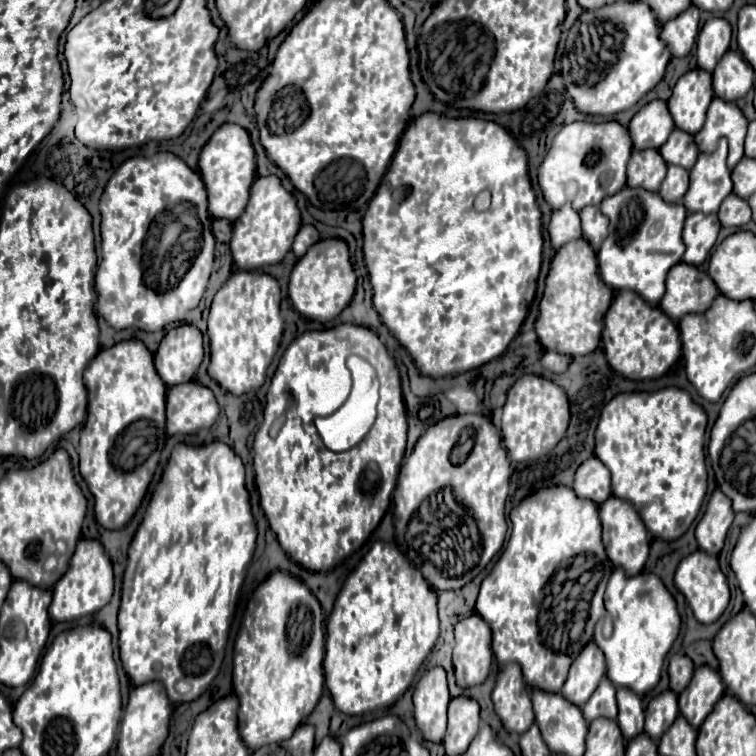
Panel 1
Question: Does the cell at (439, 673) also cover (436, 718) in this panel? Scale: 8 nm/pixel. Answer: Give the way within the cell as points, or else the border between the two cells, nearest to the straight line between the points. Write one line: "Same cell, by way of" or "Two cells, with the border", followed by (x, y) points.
Same cell, by way of (444, 696)

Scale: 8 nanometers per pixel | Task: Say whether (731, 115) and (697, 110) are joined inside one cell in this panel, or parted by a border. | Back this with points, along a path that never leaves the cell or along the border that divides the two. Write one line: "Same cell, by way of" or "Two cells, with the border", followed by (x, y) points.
Two cells, with the border (694, 135), (698, 134), (703, 129), (703, 126), (706, 122), (708, 109), (710, 108), (711, 102), (714, 100), (715, 97)

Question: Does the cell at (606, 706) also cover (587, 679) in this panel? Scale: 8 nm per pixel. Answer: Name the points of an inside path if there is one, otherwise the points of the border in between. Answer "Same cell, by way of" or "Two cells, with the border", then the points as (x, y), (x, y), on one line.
Two cells, with the border (581, 708), (591, 699), (591, 696), (594, 695), (596, 691), (598, 691), (599, 684), (602, 683), (603, 678), (606, 677)

